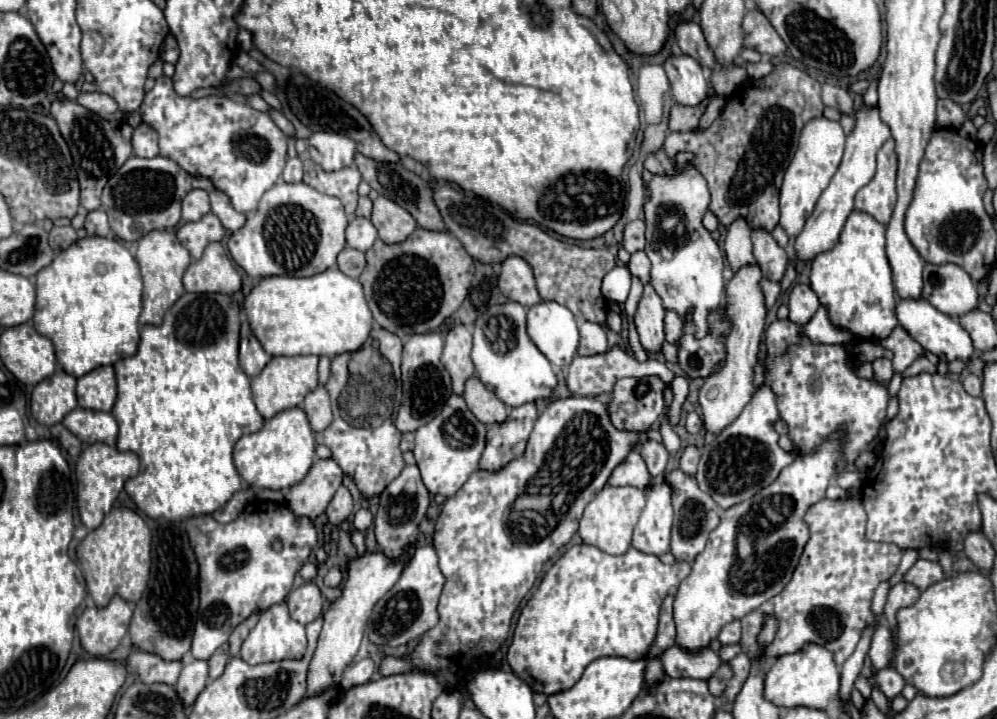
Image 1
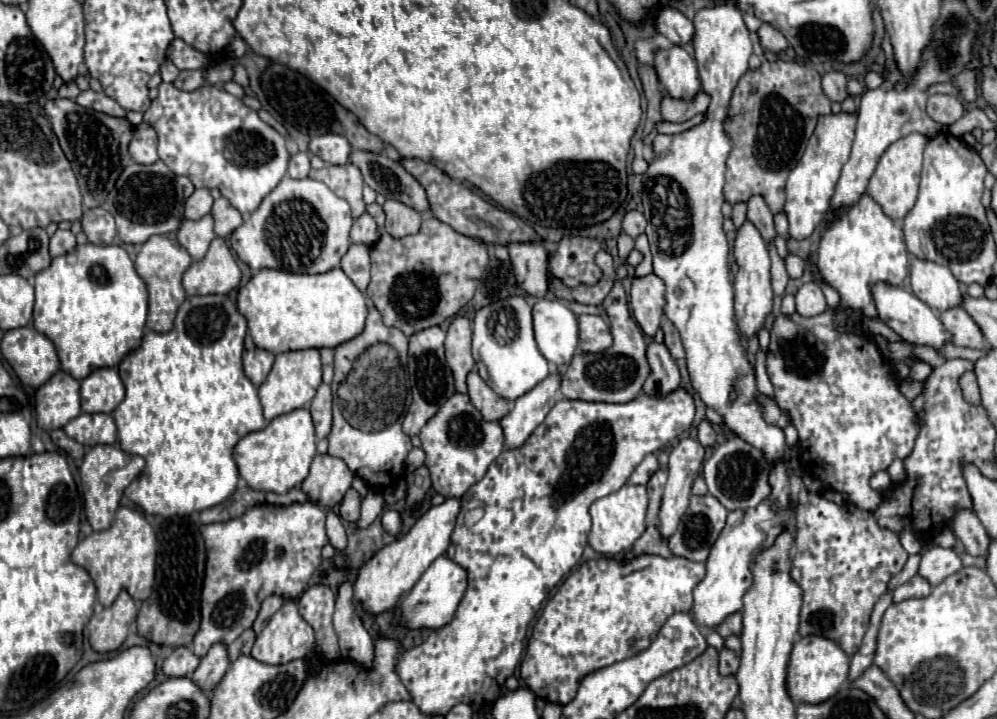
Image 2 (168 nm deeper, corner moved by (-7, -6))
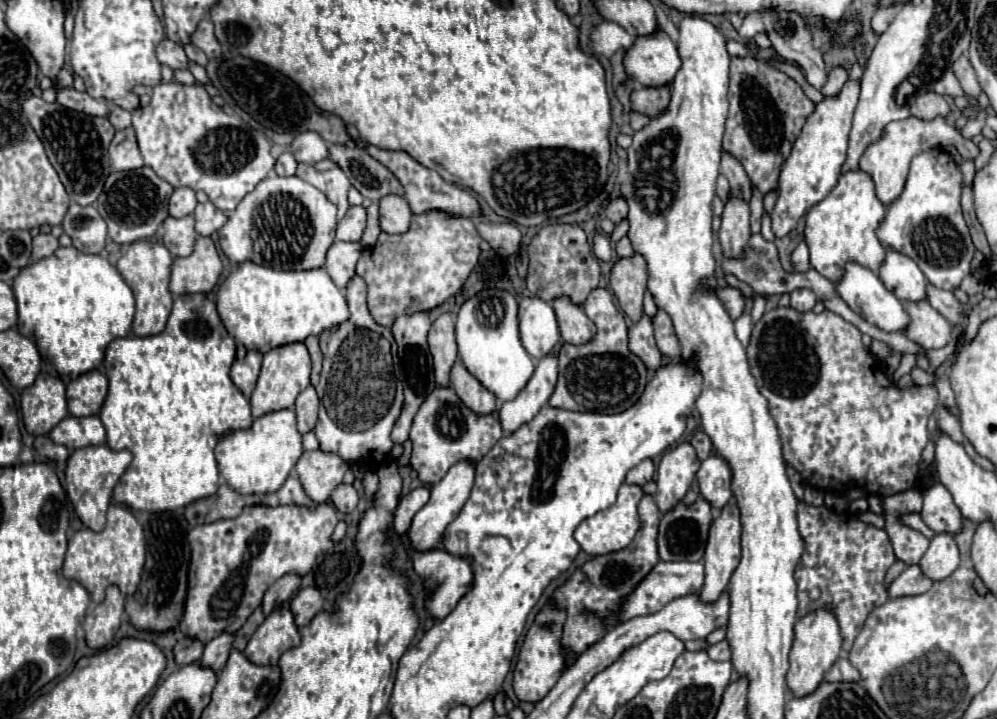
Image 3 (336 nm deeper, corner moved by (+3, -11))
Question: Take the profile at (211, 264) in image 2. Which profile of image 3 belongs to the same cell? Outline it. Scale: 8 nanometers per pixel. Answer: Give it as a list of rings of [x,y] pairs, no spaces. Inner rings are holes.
[[[198,237],[194,245],[194,253],[182,259],[174,259],[170,291],[174,295],[184,293],[210,293],[220,275],[222,261],[210,237]]]

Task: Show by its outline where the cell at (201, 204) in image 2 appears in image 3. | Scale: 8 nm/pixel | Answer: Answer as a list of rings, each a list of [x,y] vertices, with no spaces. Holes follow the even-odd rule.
[[[180,187],[172,193],[170,197],[170,203],[168,203],[168,211],[170,211],[170,217],[186,217],[186,215],[192,215],[194,209],[196,209],[198,201],[196,201],[196,193],[188,187]]]

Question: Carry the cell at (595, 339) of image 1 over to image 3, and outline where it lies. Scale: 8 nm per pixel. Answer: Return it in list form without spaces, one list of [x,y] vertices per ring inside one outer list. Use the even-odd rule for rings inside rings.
[[[556,299],[554,311],[558,315],[558,327],[560,335],[566,343],[572,345],[584,345],[594,339],[596,327],[588,319],[588,315],[582,311],[582,307],[570,303],[570,299]]]

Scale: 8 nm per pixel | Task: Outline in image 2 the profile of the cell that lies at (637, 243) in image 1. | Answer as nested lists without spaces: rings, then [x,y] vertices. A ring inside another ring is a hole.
[[[630,210],[630,212],[626,212],[626,216],[622,218],[622,230],[628,234],[628,236],[632,236],[632,238],[636,238],[638,234],[642,234],[644,232],[644,228],[646,228],[646,218],[644,218],[644,214],[640,212],[640,210]]]

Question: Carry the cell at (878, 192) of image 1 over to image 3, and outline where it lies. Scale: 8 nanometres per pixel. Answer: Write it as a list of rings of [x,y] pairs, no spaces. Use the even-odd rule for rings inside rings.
[[[910,117],[910,119],[904,119],[904,121],[894,121],[894,123],[890,123],[886,127],[886,135],[878,143],[872,143],[864,151],[864,155],[860,159],[860,169],[872,177],[876,197],[888,207],[900,197],[900,193],[904,189],[912,157],[926,151],[926,149],[930,149],[930,147],[946,147],[946,145],[954,145],[960,151],[960,155],[964,159],[970,159],[970,161],[974,161],[978,157],[978,153],[980,153],[980,149],[978,149],[978,145],[974,141],[964,139],[944,119],[922,121],[922,119],[916,119],[916,117]]]

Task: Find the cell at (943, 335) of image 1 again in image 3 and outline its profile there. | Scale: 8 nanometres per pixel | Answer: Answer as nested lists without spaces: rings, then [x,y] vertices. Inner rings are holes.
[[[848,263],[846,265],[844,277],[842,277],[842,281],[836,283],[836,289],[838,289],[840,297],[848,303],[848,307],[854,313],[858,313],[864,321],[876,325],[882,331],[888,331],[888,333],[892,333],[892,331],[906,331],[910,321],[912,321],[908,311],[900,303],[900,299],[884,287],[882,279],[876,273],[872,273],[870,269],[858,265],[858,263]]]

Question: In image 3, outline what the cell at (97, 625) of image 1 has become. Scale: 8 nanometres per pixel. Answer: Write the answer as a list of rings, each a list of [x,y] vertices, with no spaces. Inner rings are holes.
[[[118,587],[106,589],[106,599],[96,605],[96,609],[86,615],[84,631],[86,631],[86,643],[90,649],[104,649],[112,643],[118,627],[120,617],[124,613],[124,595],[118,591]]]

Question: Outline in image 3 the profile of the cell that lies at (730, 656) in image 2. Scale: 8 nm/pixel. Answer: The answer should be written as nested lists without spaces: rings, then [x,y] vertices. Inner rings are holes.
[[[726,641],[716,643],[716,645],[710,645],[706,653],[710,655],[712,661],[728,661],[730,659],[730,647],[728,647]]]

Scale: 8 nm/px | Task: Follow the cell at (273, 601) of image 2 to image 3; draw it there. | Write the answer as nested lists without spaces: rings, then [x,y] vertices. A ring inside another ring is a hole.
[[[284,575],[274,585],[270,585],[268,591],[264,593],[264,599],[262,599],[262,611],[264,611],[264,615],[270,615],[270,611],[278,603],[288,601],[298,589],[300,589],[300,577],[298,575]]]

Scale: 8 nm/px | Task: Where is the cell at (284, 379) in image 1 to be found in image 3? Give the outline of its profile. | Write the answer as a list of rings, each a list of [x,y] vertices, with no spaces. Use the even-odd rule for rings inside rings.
[[[290,343],[286,347],[276,347],[274,351],[268,351],[264,355],[256,389],[250,397],[252,417],[262,417],[264,413],[280,409],[292,409],[298,393],[304,391],[308,385],[310,385],[310,355],[304,343]]]

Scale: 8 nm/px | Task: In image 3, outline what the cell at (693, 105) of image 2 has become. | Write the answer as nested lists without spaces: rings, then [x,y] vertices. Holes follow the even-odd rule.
[[[644,87],[632,93],[632,109],[648,117],[658,117],[668,109],[670,87]]]

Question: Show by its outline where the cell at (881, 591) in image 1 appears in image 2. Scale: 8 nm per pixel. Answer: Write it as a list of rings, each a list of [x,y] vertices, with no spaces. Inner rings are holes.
[[[912,554],[912,556],[908,556],[908,560],[906,560],[906,564],[904,564],[904,568],[900,570],[900,574],[896,574],[894,578],[892,578],[892,582],[890,582],[890,586],[888,588],[896,588],[896,586],[900,586],[900,584],[904,584],[904,582],[908,582],[916,572],[918,572],[918,564],[920,564],[920,554]]]

